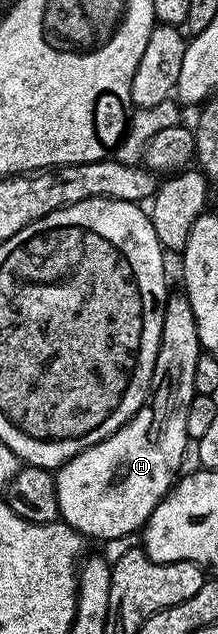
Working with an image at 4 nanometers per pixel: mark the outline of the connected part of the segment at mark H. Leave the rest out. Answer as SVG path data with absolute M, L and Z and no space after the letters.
M183 293L170 294L165 300L163 333L157 350L153 381L149 385L149 397L145 403L119 430L103 441L83 449L71 461L56 468L59 519L71 529L93 539L121 539L132 531L140 532L148 523L159 501L178 478L184 445L189 441L187 433L187 409L195 394L195 361L202 354L199 333L195 329L195 313L191 313L191 301Z

